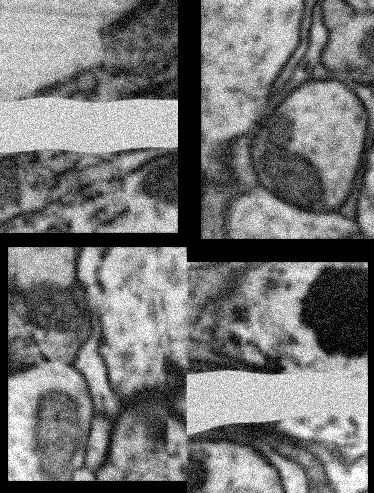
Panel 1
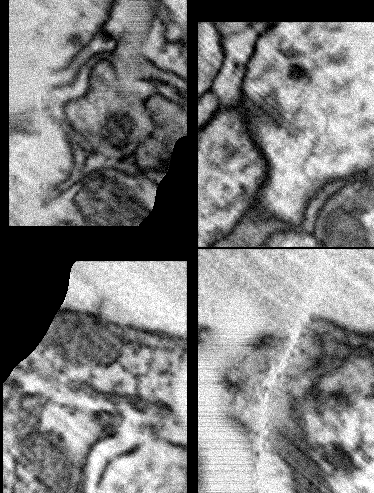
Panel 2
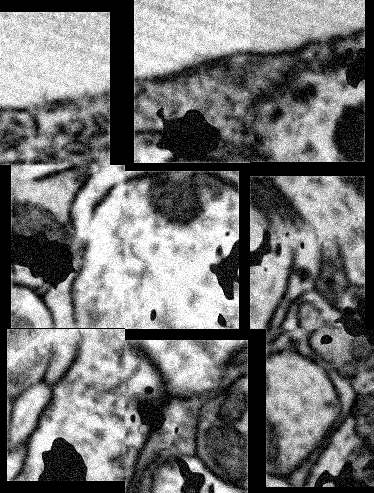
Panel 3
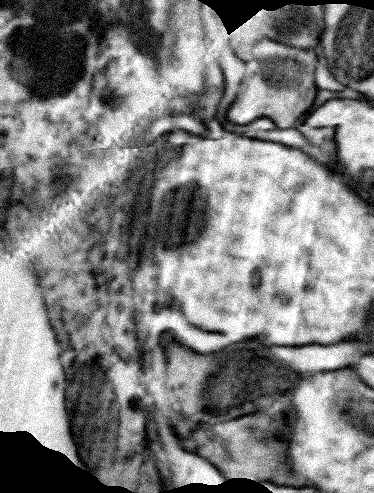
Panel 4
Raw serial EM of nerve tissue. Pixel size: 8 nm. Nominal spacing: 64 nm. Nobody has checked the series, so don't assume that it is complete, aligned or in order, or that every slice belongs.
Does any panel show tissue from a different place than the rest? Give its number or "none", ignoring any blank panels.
none

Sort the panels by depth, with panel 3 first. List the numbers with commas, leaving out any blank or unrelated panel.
3, 1, 2, 4

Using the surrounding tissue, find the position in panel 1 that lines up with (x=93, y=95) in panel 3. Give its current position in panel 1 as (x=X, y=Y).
(x=69, y=76)

